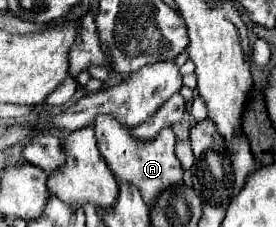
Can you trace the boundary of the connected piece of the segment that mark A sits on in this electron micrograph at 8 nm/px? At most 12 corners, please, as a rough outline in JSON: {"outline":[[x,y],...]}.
{"outline":[[98,116],[98,150],[116,180],[148,206],[182,184],[170,128],[136,144],[112,116]]}

